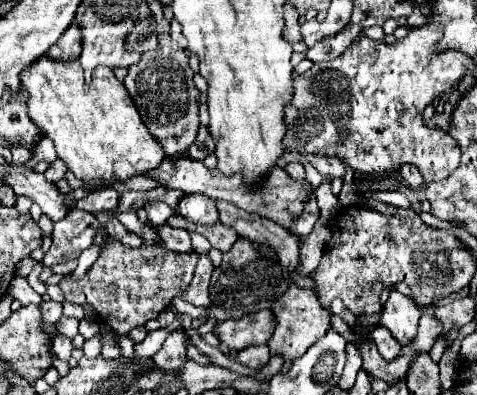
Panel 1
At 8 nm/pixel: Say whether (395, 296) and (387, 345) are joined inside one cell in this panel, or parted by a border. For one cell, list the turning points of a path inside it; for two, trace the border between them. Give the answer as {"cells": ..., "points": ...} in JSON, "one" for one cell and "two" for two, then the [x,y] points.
{"cells":"two","points":[[379,325],[383,326],[384,328],[387,328],[391,332],[391,335],[394,336],[394,338],[403,347]]}

